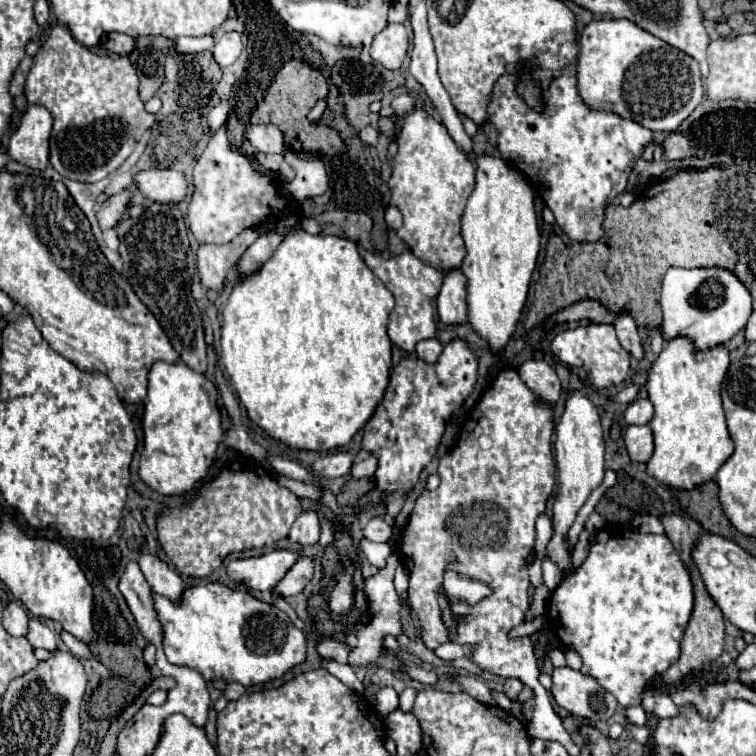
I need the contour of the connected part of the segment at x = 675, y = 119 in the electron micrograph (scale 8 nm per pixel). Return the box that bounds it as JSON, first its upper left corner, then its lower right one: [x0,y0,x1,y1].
[577,19,703,131]

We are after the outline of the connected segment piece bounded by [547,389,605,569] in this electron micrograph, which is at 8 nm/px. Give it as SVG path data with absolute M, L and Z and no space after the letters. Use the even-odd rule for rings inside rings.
M577 389L569 391L565 409L555 425L555 463L557 463L557 495L553 503L553 539L547 545L547 557L559 567L567 569L571 553L567 551L565 533L575 521L577 511L585 505L589 493L603 481L603 457L605 457L605 441L601 419L595 405Z

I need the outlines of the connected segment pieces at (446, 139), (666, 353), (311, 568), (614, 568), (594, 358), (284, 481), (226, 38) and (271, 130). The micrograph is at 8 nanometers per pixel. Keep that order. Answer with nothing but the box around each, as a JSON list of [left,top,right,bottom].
[[389,93,475,271],[647,337,733,489],[273,557,315,597],[549,527,693,707],[551,323,631,389],[275,475,321,499],[213,31,243,67],[245,125,287,153]]

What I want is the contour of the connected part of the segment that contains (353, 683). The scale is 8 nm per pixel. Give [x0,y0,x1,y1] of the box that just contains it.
[319,657,363,693]

